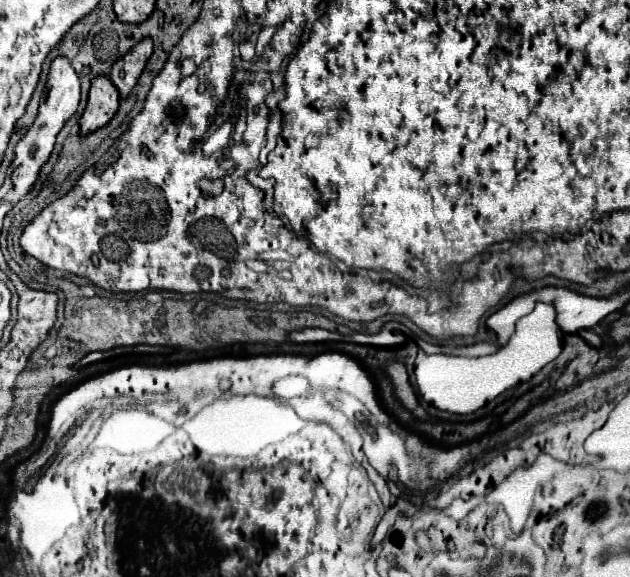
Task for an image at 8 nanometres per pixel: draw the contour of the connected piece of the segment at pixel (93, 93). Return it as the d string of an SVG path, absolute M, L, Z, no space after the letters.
M106 76L96 78L90 88L86 110L80 118L80 136L86 136L86 134L106 126L112 120L112 116L116 114L118 106L120 106L120 96L118 96L114 84Z

